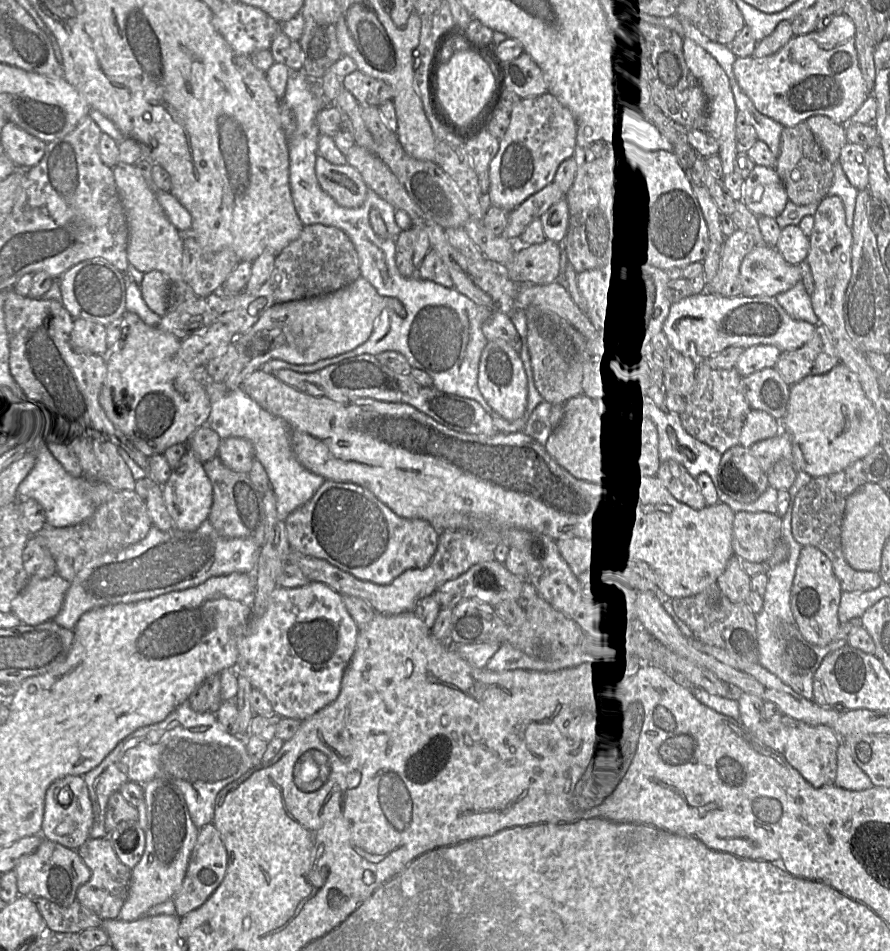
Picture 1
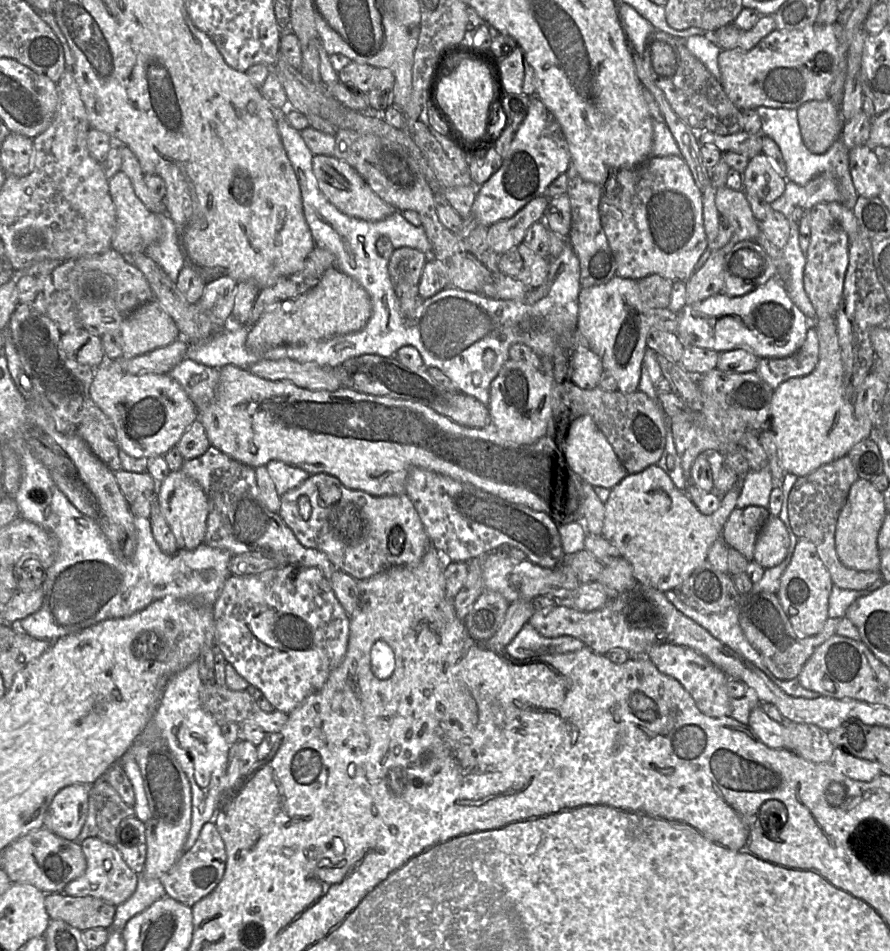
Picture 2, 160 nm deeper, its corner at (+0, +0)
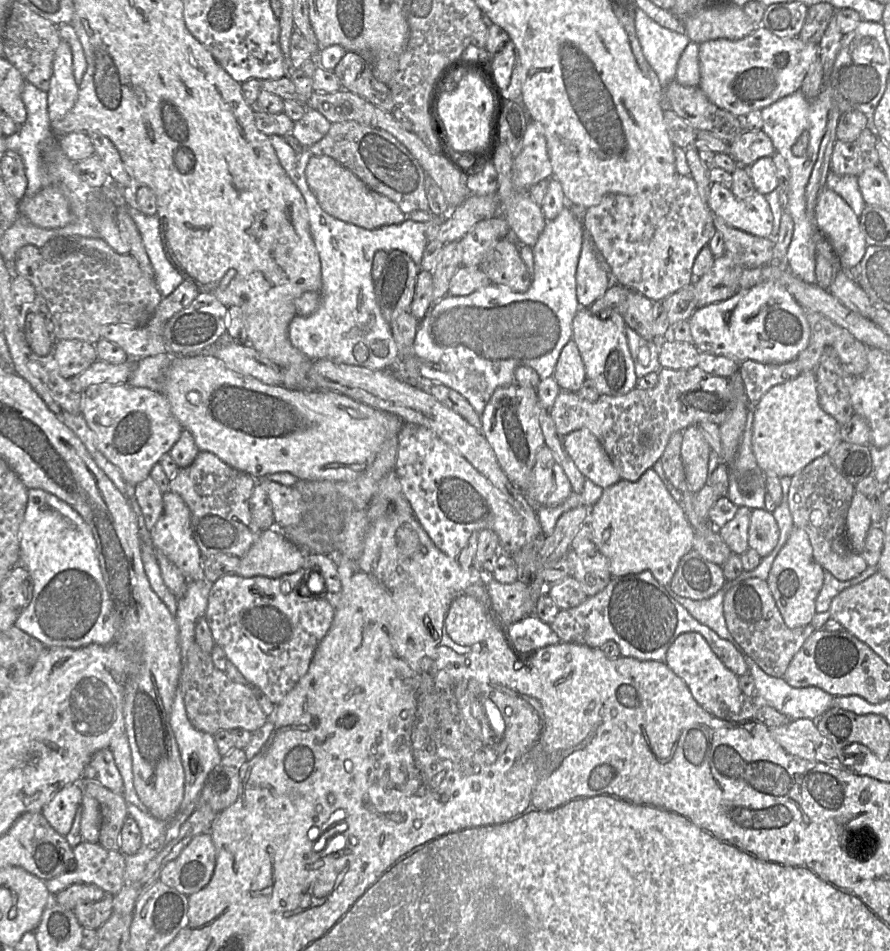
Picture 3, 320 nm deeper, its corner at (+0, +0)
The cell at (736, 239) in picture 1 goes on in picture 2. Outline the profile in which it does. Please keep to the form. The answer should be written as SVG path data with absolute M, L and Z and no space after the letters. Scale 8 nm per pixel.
M712 248L705 264L686 281L686 305L720 294L724 288L724 248Z

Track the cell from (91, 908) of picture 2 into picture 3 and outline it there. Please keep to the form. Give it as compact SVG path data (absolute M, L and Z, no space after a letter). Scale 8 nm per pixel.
M72 884L53 900L73 912L82 928L97 930L113 913L114 896L92 884Z

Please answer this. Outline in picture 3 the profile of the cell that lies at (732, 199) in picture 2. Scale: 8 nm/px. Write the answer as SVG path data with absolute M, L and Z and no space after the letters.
M714 216L714 226L724 240L725 254L742 267L758 267L769 264L773 256L774 242L770 238L756 236L726 224Z

